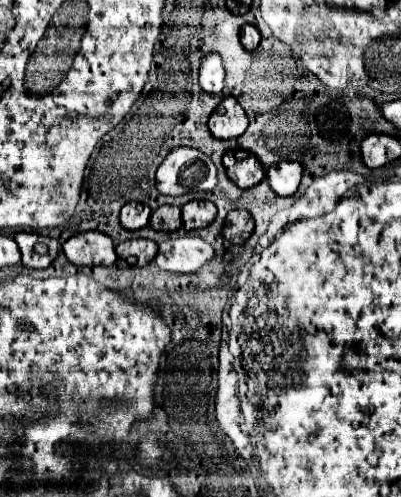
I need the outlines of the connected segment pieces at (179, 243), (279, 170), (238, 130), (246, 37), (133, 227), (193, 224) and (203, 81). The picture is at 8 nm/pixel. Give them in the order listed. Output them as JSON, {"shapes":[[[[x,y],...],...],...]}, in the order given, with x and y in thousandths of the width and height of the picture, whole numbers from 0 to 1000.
{"shapes":[[[[446,477],[421,481],[397,493],[397,509],[387,517],[392,537],[426,549],[491,549],[501,537],[536,521],[531,497],[491,477]]],[[[701,324],[666,340],[666,364],[676,380],[701,396],[721,396],[741,384],[751,352],[756,352],[756,336],[751,328],[736,324]]],[[[561,195],[541,219],[526,227],[521,264],[541,280],[596,276],[616,260],[616,231],[586,195]]],[[[606,50],[606,58],[601,58],[601,87],[606,87],[606,95],[616,103],[636,103],[646,82],[651,82],[646,58],[636,50]]],[[[317,408],[302,421],[302,453],[322,465],[342,465],[372,453],[372,437],[377,437],[377,421],[362,408]]],[[[471,404],[466,412],[456,412],[451,429],[456,457],[466,465],[481,465],[521,457],[521,449],[531,449],[531,441],[541,437],[541,416],[526,404]]],[[[526,107],[501,123],[496,171],[521,191],[546,191],[556,183],[556,175],[561,175],[561,139],[556,139],[551,115],[541,107]]]]}

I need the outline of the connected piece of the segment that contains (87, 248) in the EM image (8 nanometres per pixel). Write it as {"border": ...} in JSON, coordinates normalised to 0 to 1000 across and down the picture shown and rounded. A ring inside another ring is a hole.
{"border":[[[217,465],[217,469],[197,469],[177,477],[157,493],[157,509],[192,537],[202,533],[207,537],[242,537],[242,533],[277,537],[292,529],[282,485],[247,465]]]}

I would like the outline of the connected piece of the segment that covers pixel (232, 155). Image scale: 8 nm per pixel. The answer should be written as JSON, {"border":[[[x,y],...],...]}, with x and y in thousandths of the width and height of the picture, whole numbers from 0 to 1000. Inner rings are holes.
{"border":[[[581,300],[556,312],[556,332],[566,344],[566,356],[601,380],[621,380],[656,364],[656,336],[646,320],[606,300]]]}

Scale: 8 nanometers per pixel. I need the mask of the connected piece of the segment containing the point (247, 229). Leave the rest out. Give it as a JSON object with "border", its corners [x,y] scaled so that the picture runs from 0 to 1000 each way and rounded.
{"border":[[[591,421],[566,433],[566,449],[556,453],[556,477],[601,493],[626,477],[631,461],[636,461],[636,449],[631,449],[631,437],[621,433],[621,425]]]}

